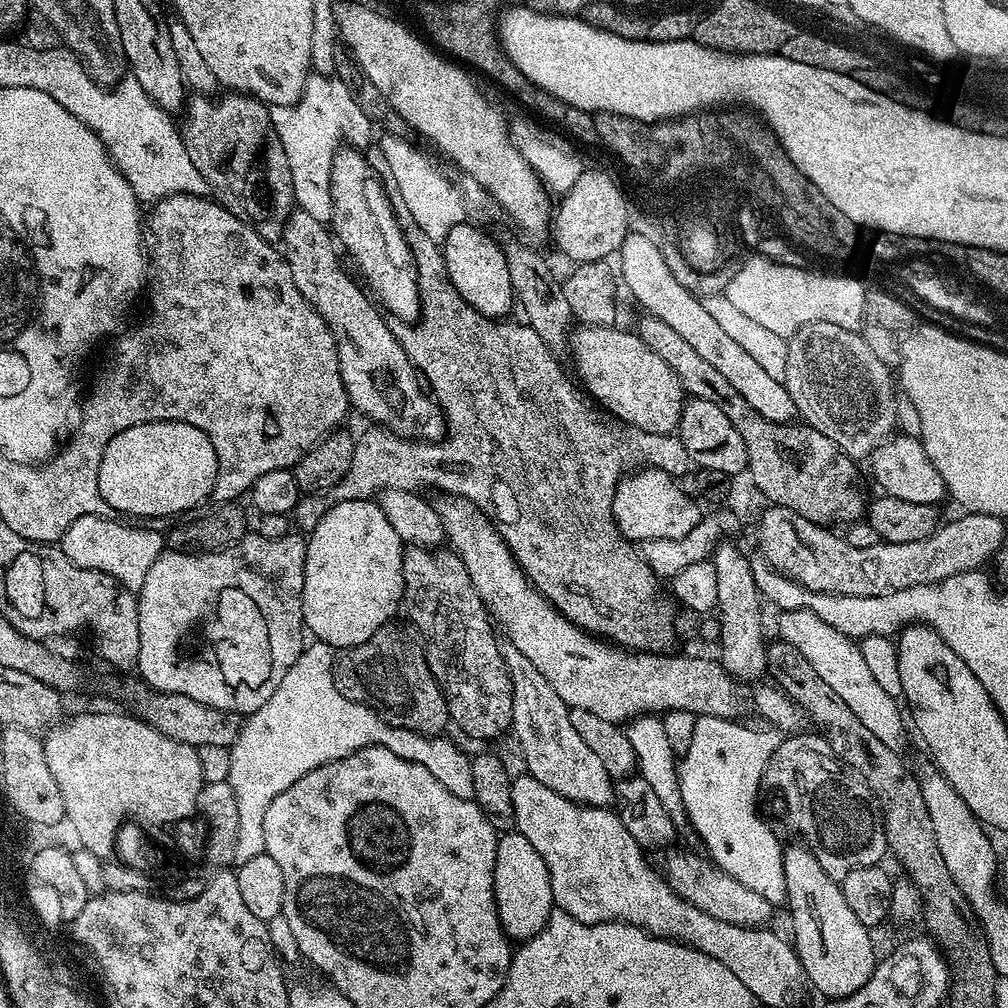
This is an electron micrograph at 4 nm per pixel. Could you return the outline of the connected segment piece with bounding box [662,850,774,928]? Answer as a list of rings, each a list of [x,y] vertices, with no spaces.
[[[668,850],[663,853],[664,868],[662,867],[664,880],[672,887],[674,894],[678,894],[690,906],[696,906],[698,910],[710,914],[710,918],[730,922],[734,926],[759,928],[769,923],[768,919],[771,918],[774,908],[766,902],[766,898],[762,898],[762,894],[750,890],[750,886],[742,886],[738,878],[726,874],[707,855],[699,851],[692,852],[696,850],[676,851]]]

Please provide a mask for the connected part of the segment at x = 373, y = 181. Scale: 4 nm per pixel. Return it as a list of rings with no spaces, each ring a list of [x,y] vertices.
[[[352,146],[347,150],[337,152],[332,163],[331,231],[342,245],[343,251],[348,251],[356,259],[356,264],[364,275],[363,283],[371,289],[375,299],[385,309],[388,307],[395,319],[415,322],[420,319],[420,295],[412,251],[404,241],[403,232],[388,232],[396,224],[396,215],[392,212],[392,203],[388,200],[381,177],[376,177],[375,170],[368,165],[368,160],[360,153],[363,151],[359,147]]]

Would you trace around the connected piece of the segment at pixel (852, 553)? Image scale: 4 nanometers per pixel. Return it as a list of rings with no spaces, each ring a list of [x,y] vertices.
[[[775,506],[765,507],[760,522],[760,546],[759,551],[765,559],[772,564],[773,569],[784,573],[786,577],[795,580],[802,587],[811,591],[824,592],[826,595],[842,596],[874,596],[890,594],[892,591],[906,590],[910,586],[919,584],[937,584],[950,578],[958,576],[963,572],[974,572],[983,569],[988,559],[1004,544],[1005,521],[999,516],[990,514],[978,514],[969,512],[960,514],[957,520],[941,523],[930,538],[922,542],[898,542],[897,544],[878,543],[874,546],[863,547],[852,546],[845,540],[843,535],[835,536],[831,527],[823,524],[815,524],[802,514],[794,514],[794,510],[777,508]]]

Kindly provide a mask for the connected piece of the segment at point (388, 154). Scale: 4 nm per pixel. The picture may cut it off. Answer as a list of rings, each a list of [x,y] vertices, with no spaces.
[[[385,133],[383,137],[380,152],[388,168],[387,173],[397,183],[398,192],[414,222],[431,240],[442,242],[454,226],[469,221],[473,213],[482,216],[499,213],[499,205],[475,180],[464,176],[460,178],[460,183],[450,182],[433,160],[404,140],[403,135]]]

